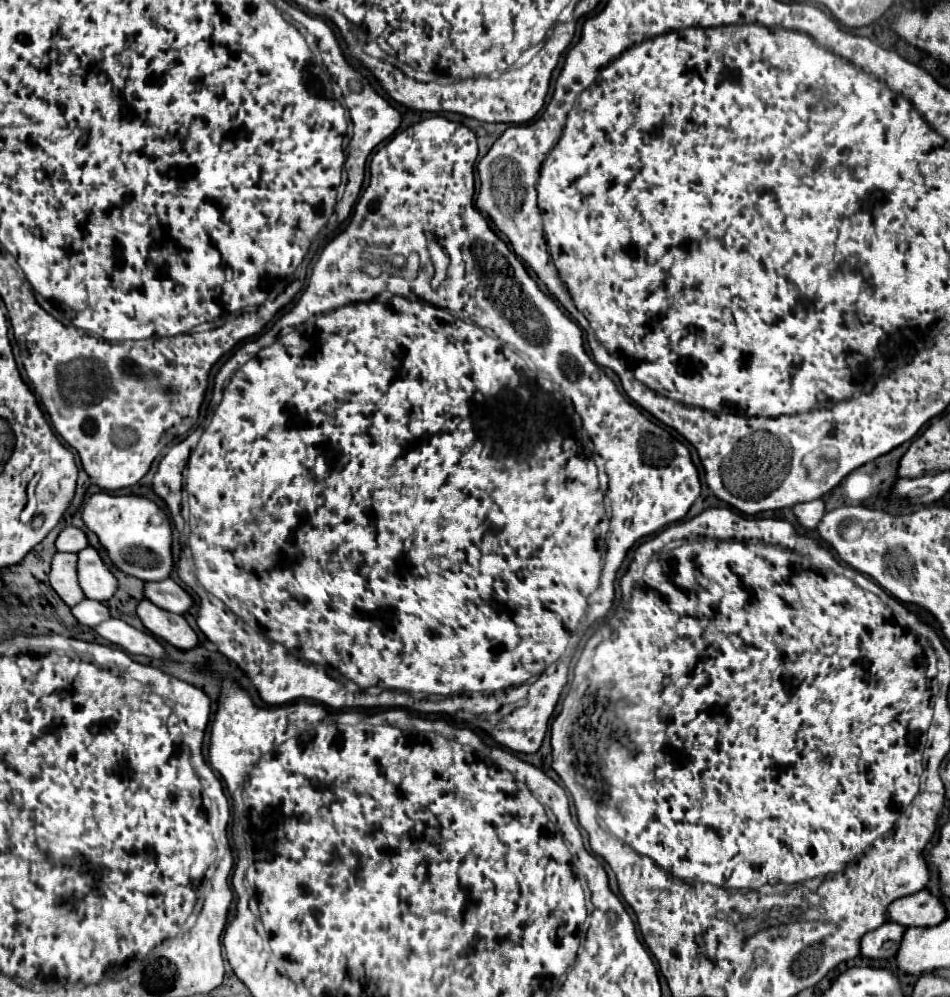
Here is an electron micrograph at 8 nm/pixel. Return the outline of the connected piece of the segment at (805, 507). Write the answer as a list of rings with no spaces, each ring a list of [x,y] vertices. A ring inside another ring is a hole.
[[[820,499],[810,501],[810,503],[800,503],[792,511],[804,529],[816,529],[816,525],[820,523],[824,515],[824,503]]]

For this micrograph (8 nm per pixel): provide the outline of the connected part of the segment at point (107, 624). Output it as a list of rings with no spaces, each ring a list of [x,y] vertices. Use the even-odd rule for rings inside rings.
[[[110,617],[108,621],[102,621],[100,625],[96,625],[94,631],[102,639],[106,639],[106,641],[118,645],[118,647],[122,647],[128,653],[148,655],[148,657],[160,657],[160,659],[166,657],[164,655],[164,647],[150,633],[138,631],[138,629],[130,627],[128,623],[124,623],[122,619]]]

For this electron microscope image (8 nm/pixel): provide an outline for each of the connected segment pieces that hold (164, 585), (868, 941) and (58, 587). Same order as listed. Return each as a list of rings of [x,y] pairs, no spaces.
[[[164,579],[160,583],[158,581],[144,583],[144,599],[172,613],[184,613],[194,603],[192,597],[172,579]]]
[[[884,923],[880,929],[874,929],[862,937],[860,955],[868,959],[890,959],[900,947],[904,927],[896,923]]]
[[[56,553],[50,569],[50,585],[66,605],[76,605],[84,599],[84,593],[78,585],[76,573],[76,555]]]

